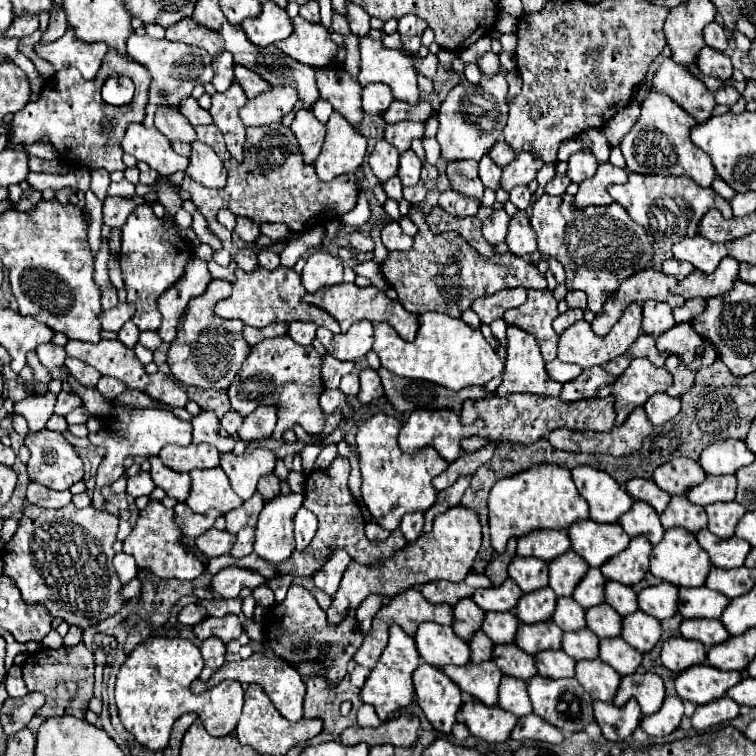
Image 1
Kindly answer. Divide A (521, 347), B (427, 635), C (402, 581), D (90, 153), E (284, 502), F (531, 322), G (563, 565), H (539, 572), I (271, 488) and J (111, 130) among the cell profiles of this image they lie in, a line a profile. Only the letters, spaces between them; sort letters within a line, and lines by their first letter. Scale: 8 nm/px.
A
B
C
D J
E
F
G
H
I

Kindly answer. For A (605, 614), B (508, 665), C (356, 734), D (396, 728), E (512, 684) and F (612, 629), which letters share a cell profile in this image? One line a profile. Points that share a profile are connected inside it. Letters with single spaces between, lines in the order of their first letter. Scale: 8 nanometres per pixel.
A F
B
C D
E

